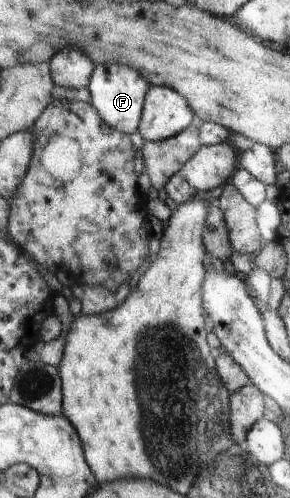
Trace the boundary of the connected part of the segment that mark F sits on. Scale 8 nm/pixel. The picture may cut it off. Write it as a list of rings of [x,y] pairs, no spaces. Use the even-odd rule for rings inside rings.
[[[99,64],[90,79],[90,103],[105,119],[106,124],[126,134],[134,134],[141,124],[144,114],[145,96],[148,94],[150,82],[136,72],[135,68],[124,64]]]

